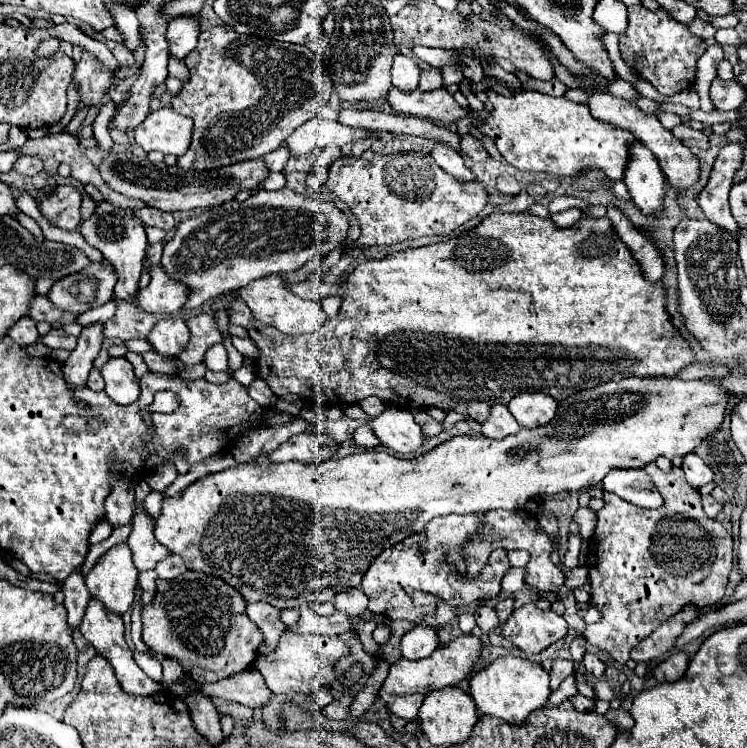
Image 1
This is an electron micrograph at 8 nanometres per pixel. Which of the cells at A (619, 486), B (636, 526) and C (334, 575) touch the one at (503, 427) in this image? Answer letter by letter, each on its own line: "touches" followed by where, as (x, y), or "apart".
A: apart
B: apart
C: touches (499, 438)

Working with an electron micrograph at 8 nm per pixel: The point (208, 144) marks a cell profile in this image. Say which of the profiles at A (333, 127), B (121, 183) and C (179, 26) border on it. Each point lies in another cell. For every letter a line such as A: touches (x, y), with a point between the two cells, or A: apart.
A: touches (295, 128)
B: touches (216, 167)
C: touches (194, 47)

